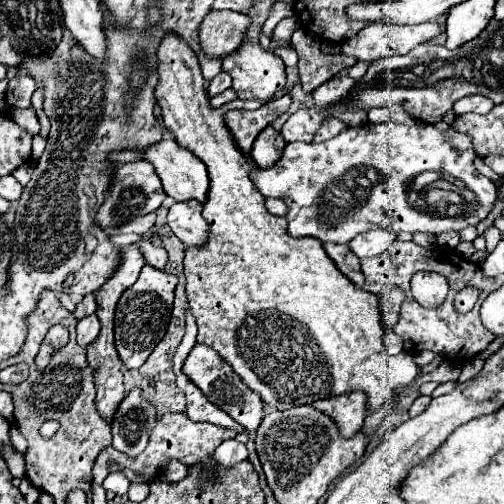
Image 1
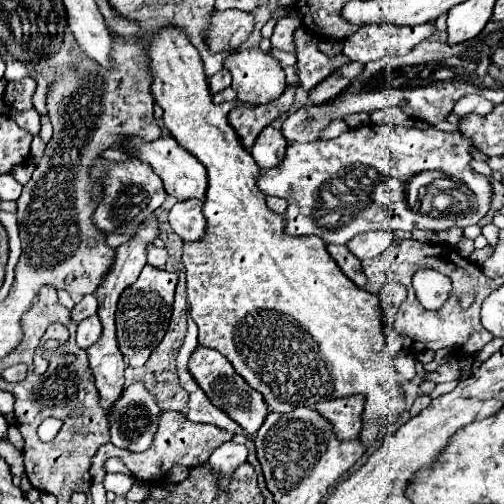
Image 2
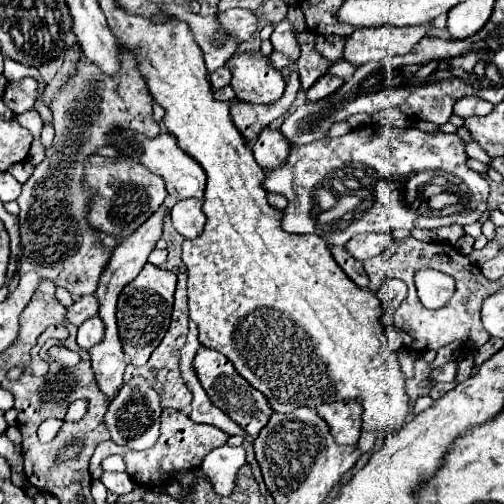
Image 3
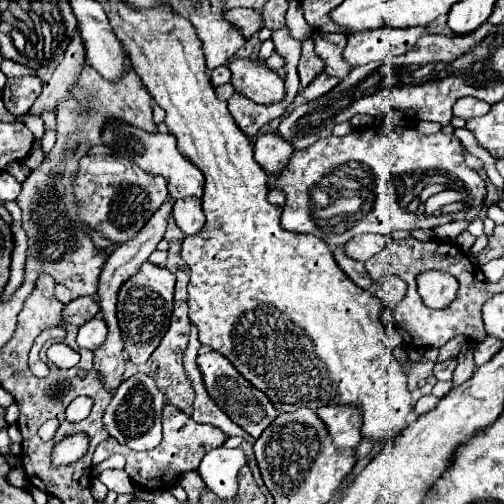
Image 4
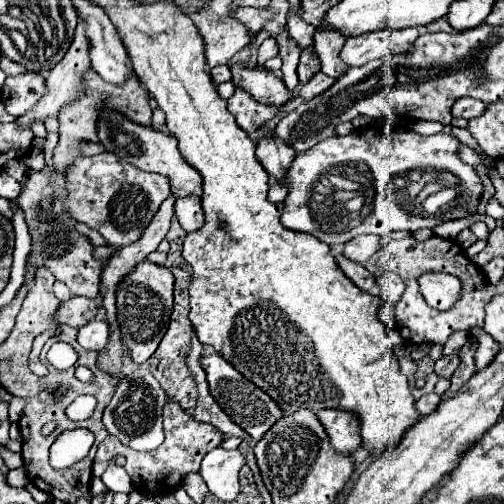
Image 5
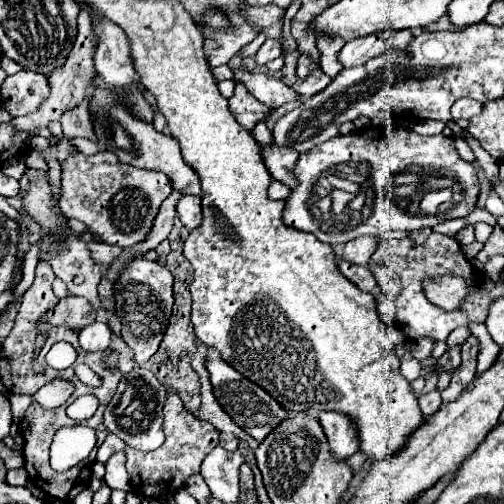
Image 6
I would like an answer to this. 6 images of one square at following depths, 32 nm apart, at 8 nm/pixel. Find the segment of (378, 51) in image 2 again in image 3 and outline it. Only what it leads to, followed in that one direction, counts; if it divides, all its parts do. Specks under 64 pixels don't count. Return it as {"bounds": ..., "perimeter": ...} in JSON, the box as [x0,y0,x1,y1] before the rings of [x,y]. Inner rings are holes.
{"bounds":[344,24,426,66],"perimeter":[[[386,24],[380,28],[360,28],[346,38],[344,60],[360,66],[372,60],[382,60],[386,56],[408,54],[412,46],[426,34],[426,26],[396,28]]]}

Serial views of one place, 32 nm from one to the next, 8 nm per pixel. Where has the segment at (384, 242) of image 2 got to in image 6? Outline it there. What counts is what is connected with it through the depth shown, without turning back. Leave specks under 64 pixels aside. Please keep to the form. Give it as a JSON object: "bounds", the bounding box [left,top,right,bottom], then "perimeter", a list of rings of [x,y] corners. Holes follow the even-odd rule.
{"bounds":[340,236,378,266],"perimeter":[[[360,236],[360,238],[346,242],[340,248],[340,258],[350,264],[356,264],[356,266],[366,266],[370,262],[370,256],[374,254],[376,246],[378,246],[378,242],[374,236]]]}

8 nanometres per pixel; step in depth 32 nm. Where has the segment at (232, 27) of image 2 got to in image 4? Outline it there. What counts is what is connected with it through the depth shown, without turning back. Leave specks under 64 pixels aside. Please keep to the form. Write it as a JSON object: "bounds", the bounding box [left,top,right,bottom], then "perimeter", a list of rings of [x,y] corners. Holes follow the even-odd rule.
{"bounds":[226,8,264,38],"perimeter":[[[232,8],[226,12],[226,20],[242,28],[242,34],[246,38],[256,34],[264,26],[264,16],[260,14],[260,10],[252,10],[252,8]]]}

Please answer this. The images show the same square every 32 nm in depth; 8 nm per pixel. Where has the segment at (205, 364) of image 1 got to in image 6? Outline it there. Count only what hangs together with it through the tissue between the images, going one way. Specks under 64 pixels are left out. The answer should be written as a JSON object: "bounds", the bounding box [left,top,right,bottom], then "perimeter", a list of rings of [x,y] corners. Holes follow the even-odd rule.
{"bounds":[206,358,292,442],"perimeter":[[[210,358],[206,362],[206,366],[208,366],[214,394],[220,402],[220,406],[230,414],[230,418],[242,430],[246,430],[258,442],[264,440],[264,436],[268,436],[268,432],[272,432],[276,428],[276,424],[280,424],[286,418],[292,418],[292,414],[286,412],[284,408],[280,408],[280,404],[272,396],[268,396],[268,392],[264,392],[264,388],[260,388],[258,384],[252,384],[248,378],[240,376],[240,372],[236,372],[232,366],[228,366],[222,358]]]}

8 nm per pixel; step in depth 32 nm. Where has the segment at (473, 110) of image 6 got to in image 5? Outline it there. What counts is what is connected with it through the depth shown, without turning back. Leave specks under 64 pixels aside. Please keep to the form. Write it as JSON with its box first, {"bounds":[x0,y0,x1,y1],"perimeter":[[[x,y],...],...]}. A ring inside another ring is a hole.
{"bounds":[452,98,486,120],"perimeter":[[[460,98],[452,106],[452,116],[454,118],[466,118],[466,120],[470,120],[474,116],[480,116],[484,110],[486,110],[484,102],[476,100],[476,98]]]}

